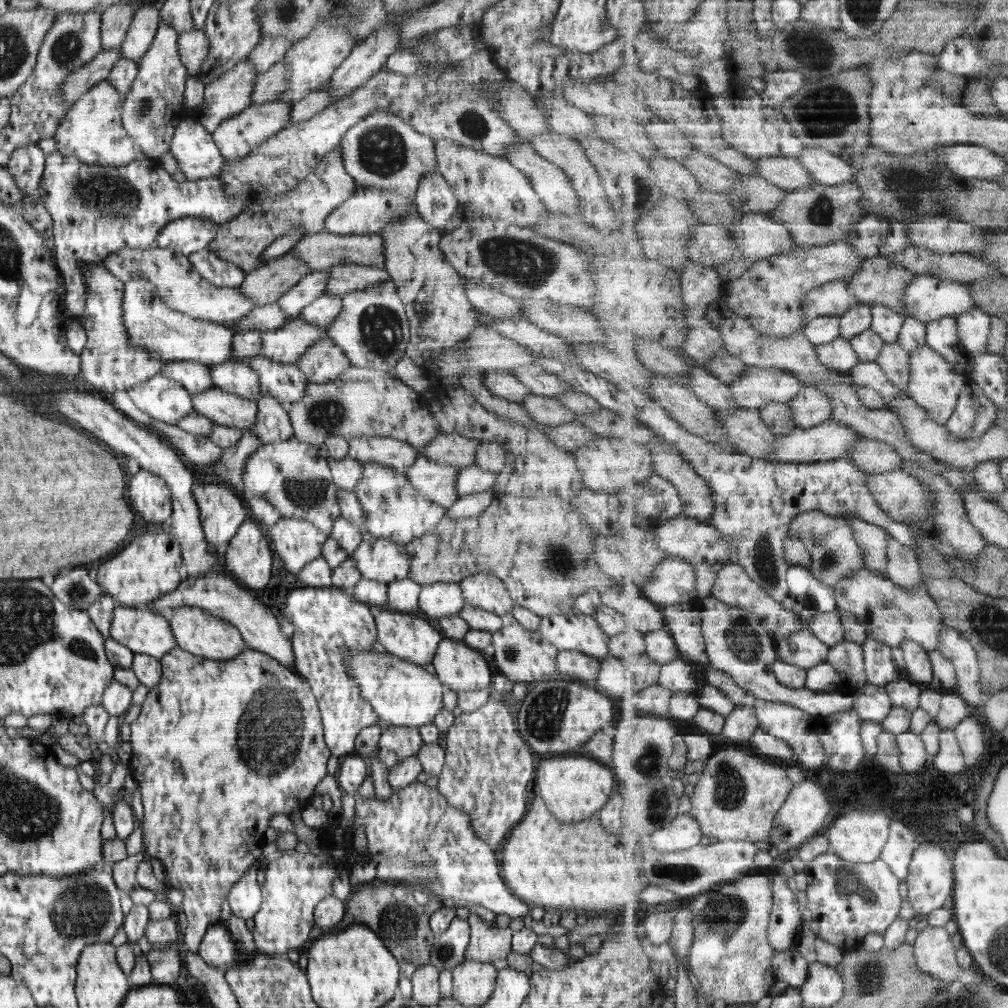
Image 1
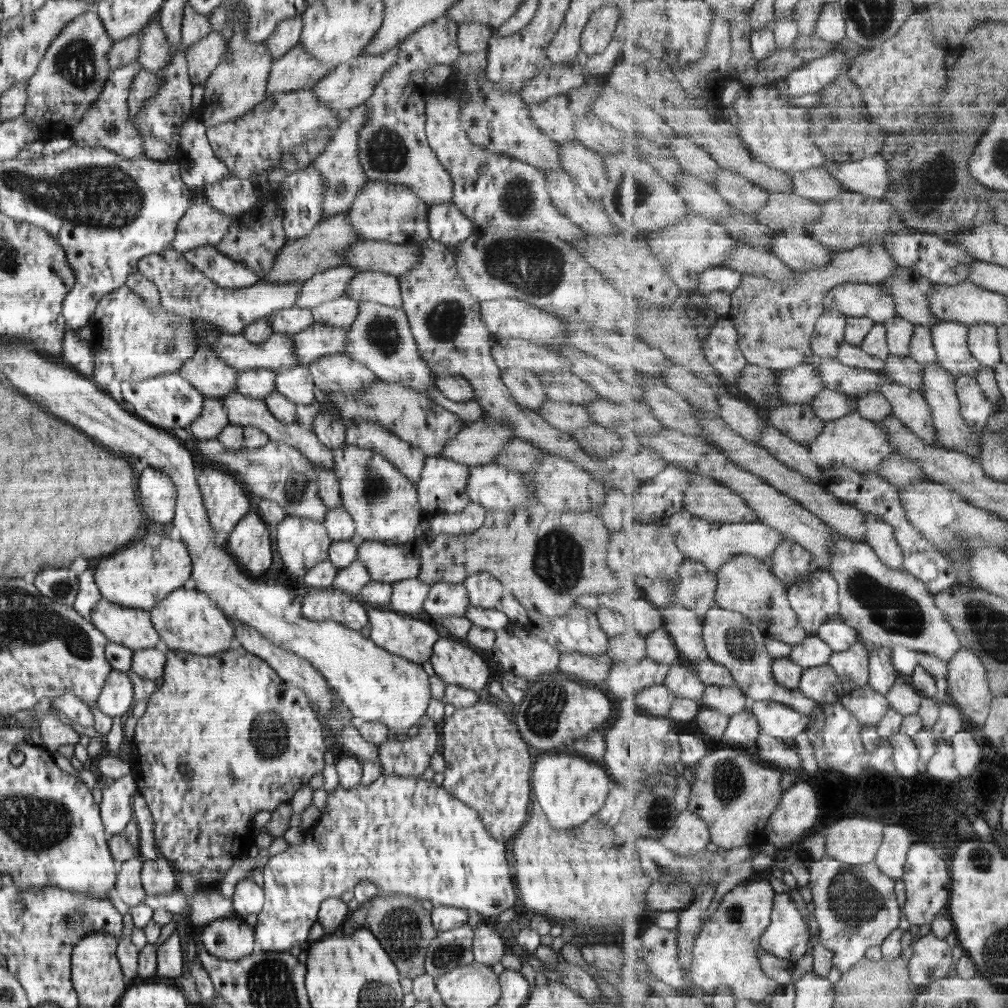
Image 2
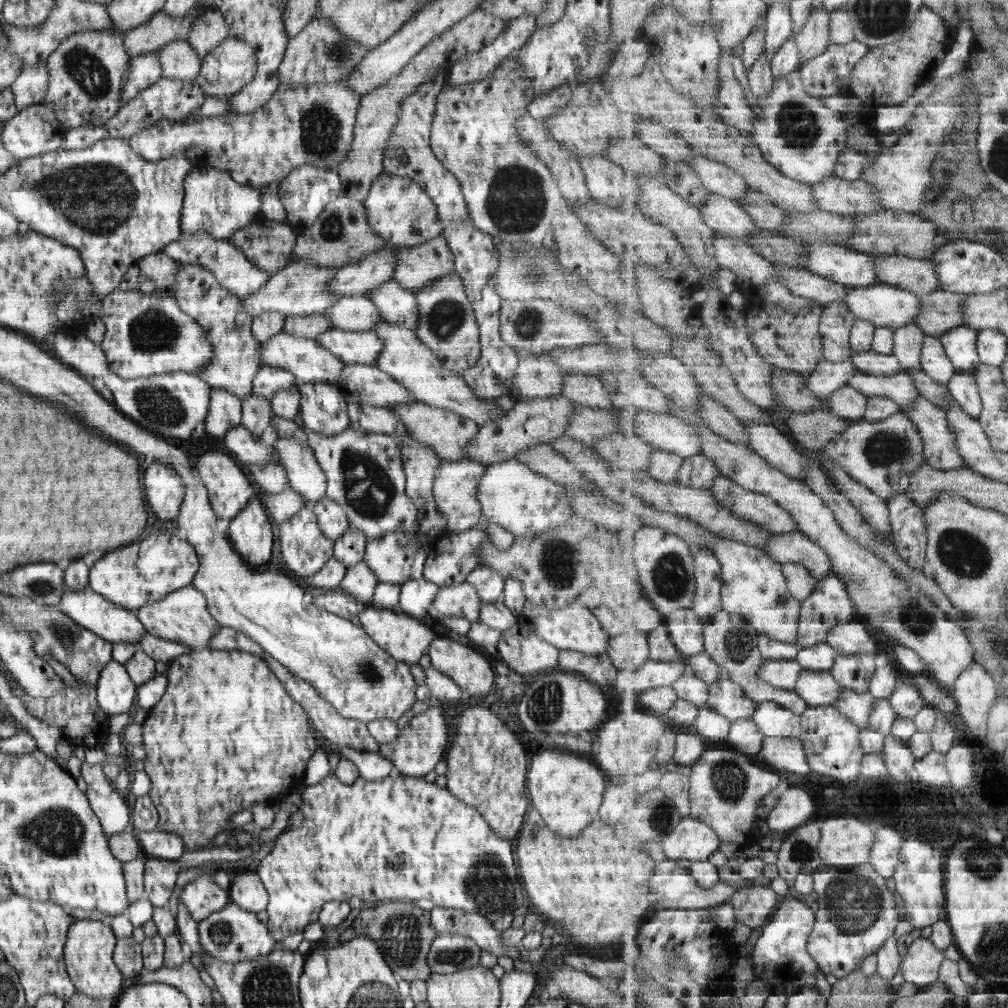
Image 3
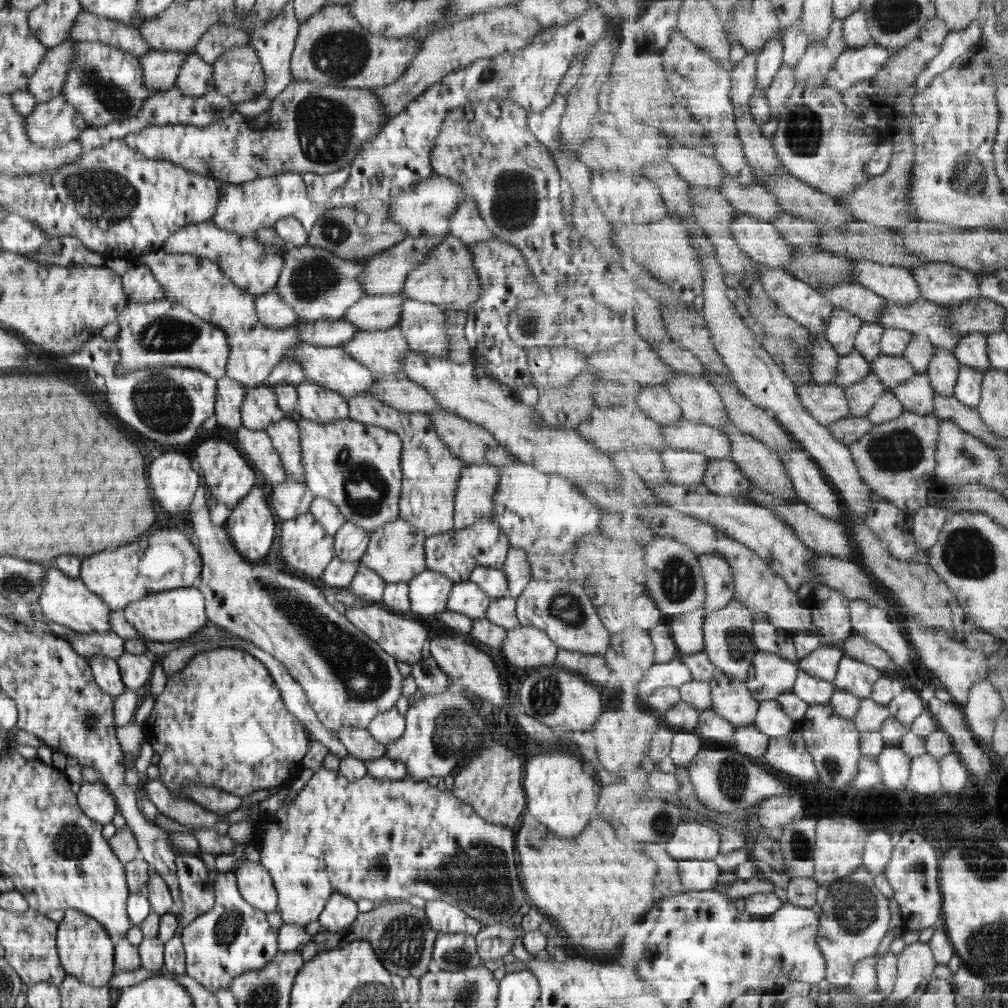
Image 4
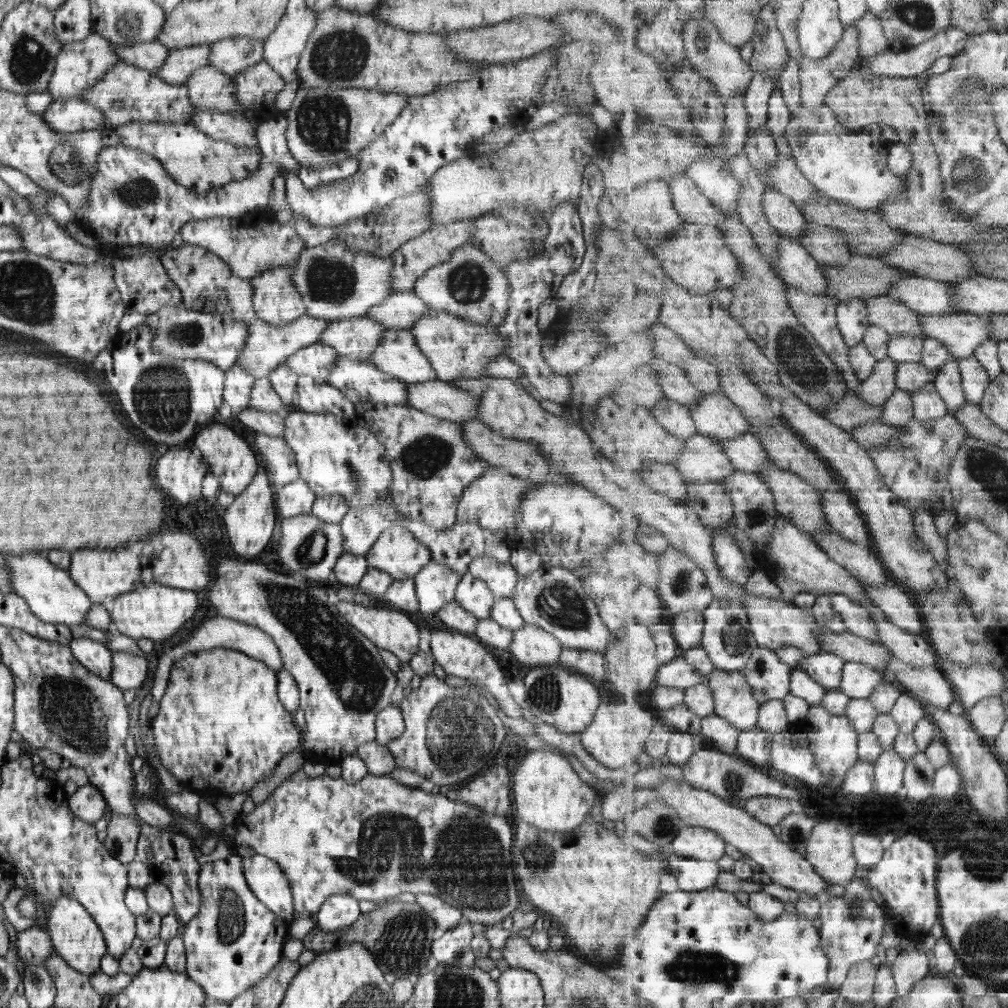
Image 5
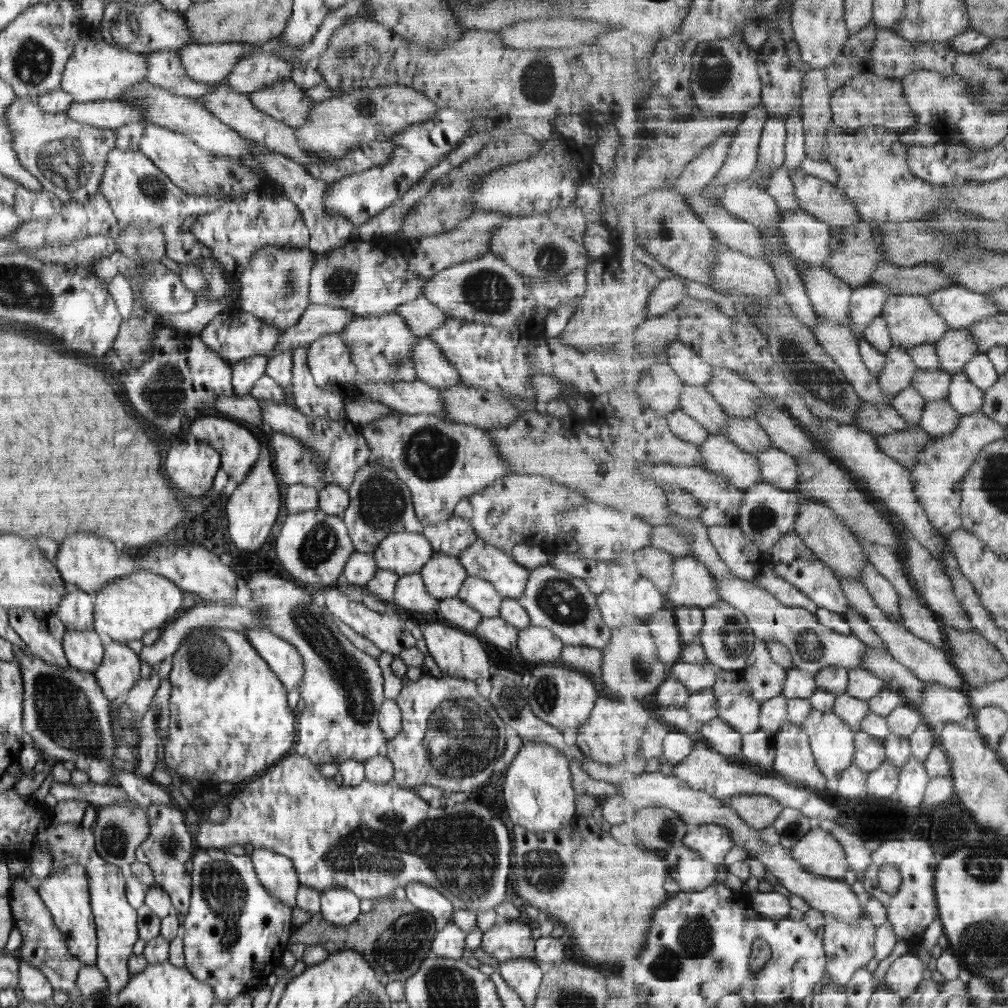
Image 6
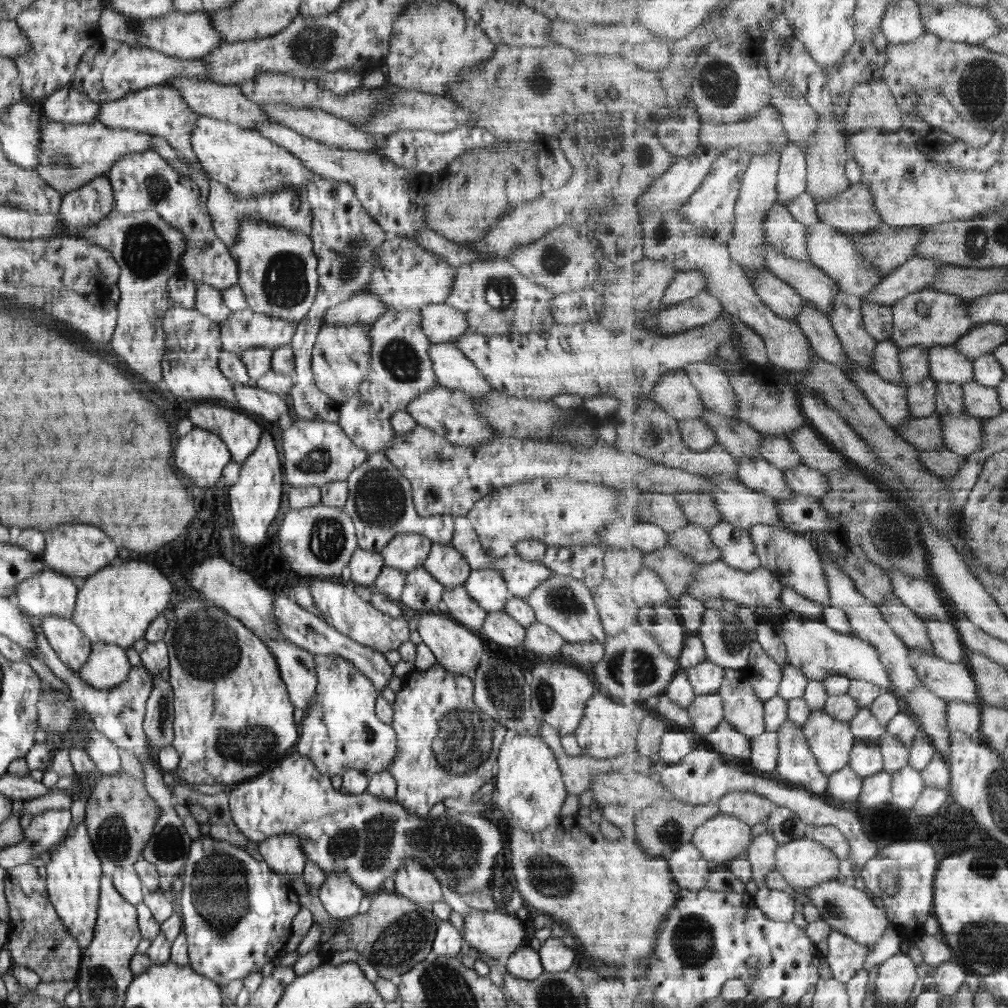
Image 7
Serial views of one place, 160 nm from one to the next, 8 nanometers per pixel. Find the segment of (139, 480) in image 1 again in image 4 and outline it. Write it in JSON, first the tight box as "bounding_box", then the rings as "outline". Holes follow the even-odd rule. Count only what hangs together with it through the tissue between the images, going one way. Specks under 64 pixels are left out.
{"bounding_box":[148,452,202,512],"outline":[[[166,452],[148,466],[148,482],[154,498],[168,512],[184,512],[195,504],[202,477],[192,468],[192,461],[180,452]]]}

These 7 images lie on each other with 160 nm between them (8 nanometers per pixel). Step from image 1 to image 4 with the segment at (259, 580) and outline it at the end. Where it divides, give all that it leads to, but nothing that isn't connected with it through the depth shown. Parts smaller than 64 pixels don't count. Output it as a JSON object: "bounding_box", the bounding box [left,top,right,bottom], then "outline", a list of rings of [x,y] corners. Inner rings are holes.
{"bounding_box":[226,486,276,562],"outline":[[[260,486],[252,487],[234,506],[226,526],[234,549],[242,557],[254,562],[268,554],[276,536],[276,520]]]}

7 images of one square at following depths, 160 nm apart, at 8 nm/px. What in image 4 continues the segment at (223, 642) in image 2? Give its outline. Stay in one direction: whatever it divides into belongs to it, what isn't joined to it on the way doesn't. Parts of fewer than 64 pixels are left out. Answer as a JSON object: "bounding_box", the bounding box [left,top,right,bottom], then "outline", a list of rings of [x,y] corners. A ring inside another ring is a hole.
{"bounding_box":[125,587,208,642],"outline":[[[187,587],[173,590],[164,590],[148,594],[136,602],[125,606],[126,620],[141,634],[152,642],[174,642],[188,640],[208,620],[205,614],[205,597],[197,587]]]}

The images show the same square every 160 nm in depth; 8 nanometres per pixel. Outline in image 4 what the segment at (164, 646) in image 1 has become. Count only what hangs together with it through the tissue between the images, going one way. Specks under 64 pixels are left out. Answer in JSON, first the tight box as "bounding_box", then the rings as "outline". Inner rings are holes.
{"bounding_box":[38,563,112,633],"outline":[[[44,563],[43,566],[47,566],[45,569],[46,576],[44,576],[46,580],[42,584],[44,590],[42,590],[38,602],[42,606],[42,614],[48,620],[67,626],[80,633],[112,633],[109,623],[109,612],[112,610],[104,603],[102,598],[87,590],[80,578],[68,578],[68,576],[65,576],[53,563]]]}

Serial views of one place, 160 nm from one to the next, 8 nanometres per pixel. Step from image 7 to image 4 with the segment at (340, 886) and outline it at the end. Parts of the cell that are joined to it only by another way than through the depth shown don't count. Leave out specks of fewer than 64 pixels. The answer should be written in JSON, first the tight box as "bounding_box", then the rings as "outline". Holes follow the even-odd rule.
{"bounding_box":[319,893,358,934],"outline":[[[334,893],[319,914],[319,922],[324,932],[328,934],[343,932],[350,928],[358,913],[355,900],[343,894]]]}

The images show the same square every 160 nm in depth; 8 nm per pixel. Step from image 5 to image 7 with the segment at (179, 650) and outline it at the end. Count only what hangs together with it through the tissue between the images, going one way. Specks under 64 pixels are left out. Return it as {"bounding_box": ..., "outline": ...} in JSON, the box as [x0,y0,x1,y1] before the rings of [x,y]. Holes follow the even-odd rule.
{"bounding_box":[262,637,317,712],"outline":[[[282,637],[278,640],[264,638],[262,642],[266,644],[276,660],[290,702],[294,707],[306,712],[317,687],[314,655]]]}

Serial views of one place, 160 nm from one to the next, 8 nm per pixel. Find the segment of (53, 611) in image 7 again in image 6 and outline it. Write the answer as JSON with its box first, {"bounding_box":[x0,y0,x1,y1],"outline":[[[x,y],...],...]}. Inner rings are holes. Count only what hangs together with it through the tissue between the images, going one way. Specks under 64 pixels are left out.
{"bounding_box":[55,586,93,630],"outline":[[[68,586],[55,614],[67,629],[93,630],[93,595]]]}

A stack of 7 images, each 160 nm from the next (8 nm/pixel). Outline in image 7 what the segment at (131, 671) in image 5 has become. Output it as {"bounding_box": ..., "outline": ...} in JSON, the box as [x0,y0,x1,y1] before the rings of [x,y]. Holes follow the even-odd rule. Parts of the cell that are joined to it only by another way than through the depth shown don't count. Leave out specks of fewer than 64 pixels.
{"bounding_box":[79,643,132,689],"outline":[[[92,643],[92,654],[88,662],[80,668],[79,675],[90,685],[97,689],[113,689],[126,680],[132,666],[126,656],[127,650],[114,644]]]}

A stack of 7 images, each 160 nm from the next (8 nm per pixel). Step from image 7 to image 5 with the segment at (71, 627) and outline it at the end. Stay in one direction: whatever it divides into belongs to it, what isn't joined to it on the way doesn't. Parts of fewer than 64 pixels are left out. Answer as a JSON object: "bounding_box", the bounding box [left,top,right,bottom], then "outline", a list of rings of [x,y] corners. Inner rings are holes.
{"bounding_box":[69,637,112,680],"outline":[[[73,637],[69,647],[81,666],[97,677],[110,680],[112,654],[106,645],[87,637]]]}

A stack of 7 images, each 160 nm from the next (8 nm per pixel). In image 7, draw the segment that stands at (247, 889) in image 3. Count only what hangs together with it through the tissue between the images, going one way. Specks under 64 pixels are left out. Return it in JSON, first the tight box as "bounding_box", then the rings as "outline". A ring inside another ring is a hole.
{"bounding_box":[254,833,309,880],"outline":[[[292,833],[277,834],[254,846],[265,858],[266,864],[276,874],[283,874],[294,880],[307,873],[309,864],[301,847],[301,838]]]}

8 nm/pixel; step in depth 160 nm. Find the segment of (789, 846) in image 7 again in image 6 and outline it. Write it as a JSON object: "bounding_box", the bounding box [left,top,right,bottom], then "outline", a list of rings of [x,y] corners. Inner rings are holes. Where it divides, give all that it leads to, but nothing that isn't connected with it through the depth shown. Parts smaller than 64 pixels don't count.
{"bounding_box":[793,828,853,879],"outline":[[[813,828],[793,846],[793,855],[810,871],[835,879],[851,879],[853,870],[846,847],[832,832]]]}

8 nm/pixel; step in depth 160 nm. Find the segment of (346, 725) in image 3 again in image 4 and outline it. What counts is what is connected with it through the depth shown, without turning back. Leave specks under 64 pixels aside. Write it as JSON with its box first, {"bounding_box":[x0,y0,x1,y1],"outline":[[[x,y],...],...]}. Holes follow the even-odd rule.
{"bounding_box":[337,726,387,761],"outline":[[[343,726],[337,732],[338,738],[347,748],[347,754],[366,761],[384,757],[387,751],[385,745],[380,744],[368,729],[356,726]]]}

